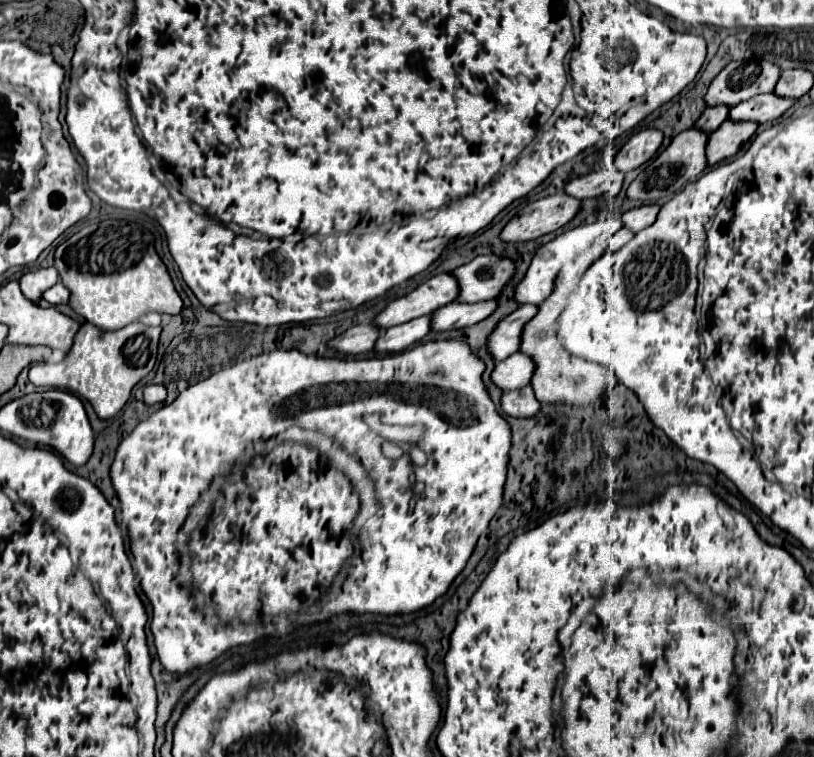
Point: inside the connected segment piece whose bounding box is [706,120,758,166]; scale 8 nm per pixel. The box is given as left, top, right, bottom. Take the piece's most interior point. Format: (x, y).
(725, 142)

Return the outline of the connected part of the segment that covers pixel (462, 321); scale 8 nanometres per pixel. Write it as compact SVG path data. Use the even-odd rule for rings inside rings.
M486 300L476 304L452 302L442 306L432 314L432 330L452 330L452 328L468 328L482 320L486 320L498 308L498 300Z

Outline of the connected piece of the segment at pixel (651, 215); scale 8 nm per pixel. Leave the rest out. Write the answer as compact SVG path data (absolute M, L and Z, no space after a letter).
M644 204L644 206L638 206L638 208L628 210L622 216L622 222L624 222L626 228L630 228L634 232L640 232L642 228L654 224L658 212L660 212L660 206L658 204Z

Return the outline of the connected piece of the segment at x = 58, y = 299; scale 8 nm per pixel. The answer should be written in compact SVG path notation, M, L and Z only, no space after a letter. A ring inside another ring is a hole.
M58 280L52 288L48 288L46 292L44 292L44 300L48 300L50 304L68 304L68 296L70 296L70 292L68 292L68 288Z

